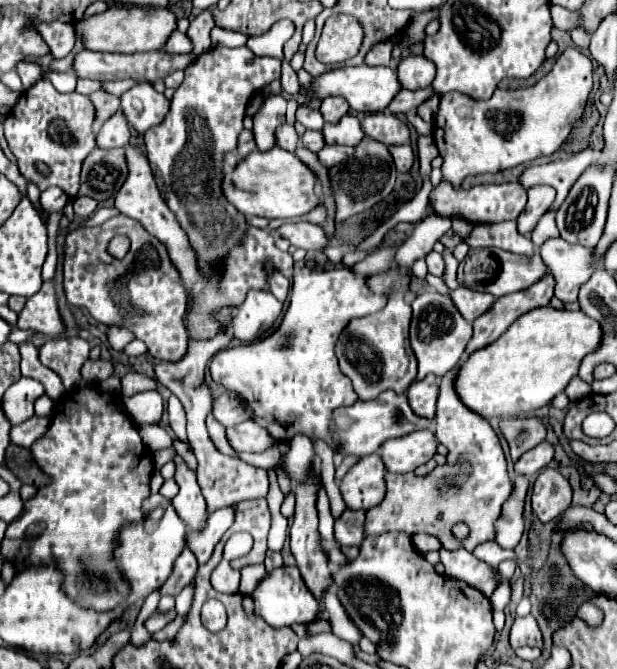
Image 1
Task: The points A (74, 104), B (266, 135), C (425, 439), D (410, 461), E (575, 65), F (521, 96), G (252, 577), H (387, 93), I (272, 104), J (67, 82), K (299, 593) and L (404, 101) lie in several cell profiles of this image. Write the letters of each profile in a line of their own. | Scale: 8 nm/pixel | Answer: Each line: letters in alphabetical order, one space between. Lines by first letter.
A
B I
C D
E F
G
H
J
K
L

